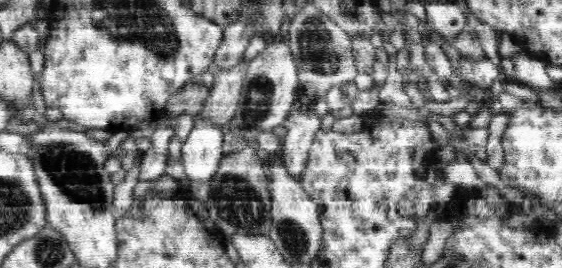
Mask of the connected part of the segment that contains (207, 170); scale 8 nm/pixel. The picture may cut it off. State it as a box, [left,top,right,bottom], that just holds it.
[181,121,224,184]

